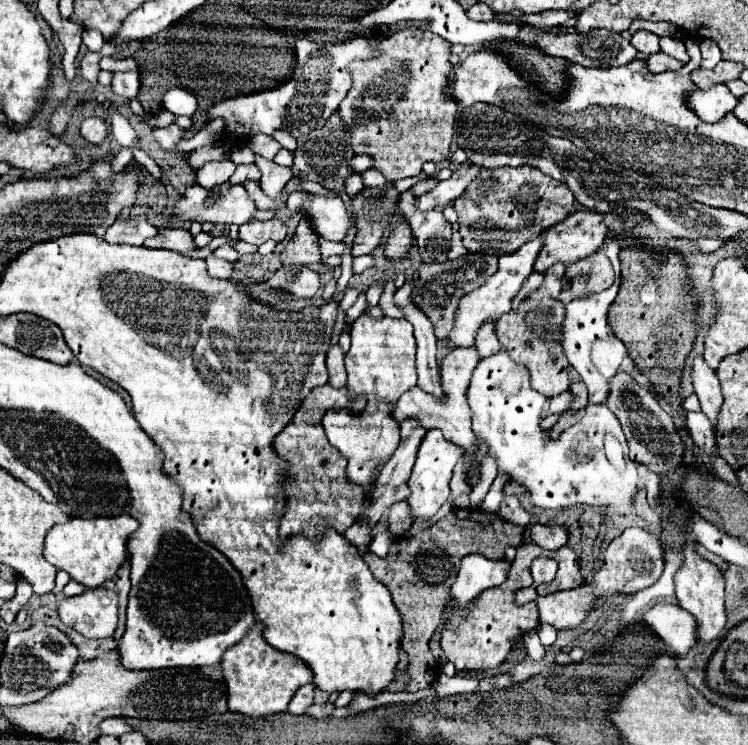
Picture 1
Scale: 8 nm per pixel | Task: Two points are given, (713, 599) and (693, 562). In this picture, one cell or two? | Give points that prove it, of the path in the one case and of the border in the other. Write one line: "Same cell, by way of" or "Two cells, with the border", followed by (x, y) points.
Same cell, by way of (694, 589)

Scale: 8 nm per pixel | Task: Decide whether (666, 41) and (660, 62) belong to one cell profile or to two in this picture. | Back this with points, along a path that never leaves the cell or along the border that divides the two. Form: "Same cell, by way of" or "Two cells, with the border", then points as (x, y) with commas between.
Two cells, with the border (660, 51), (666, 52), (667, 54), (669, 54), (669, 56), (673, 56), (673, 58), (677, 58), (677, 60), (683, 62), (684, 66)

